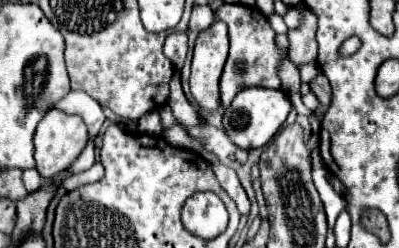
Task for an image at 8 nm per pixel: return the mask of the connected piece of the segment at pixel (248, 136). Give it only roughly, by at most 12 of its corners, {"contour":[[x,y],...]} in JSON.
{"contour":[[246,87],[222,127],[240,149],[264,147],[290,113],[282,89]]}

